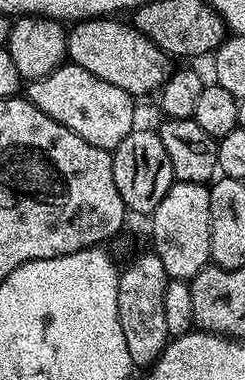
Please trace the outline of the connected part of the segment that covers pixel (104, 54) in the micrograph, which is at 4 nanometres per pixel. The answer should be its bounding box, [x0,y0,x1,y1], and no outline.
[66,16,168,96]

